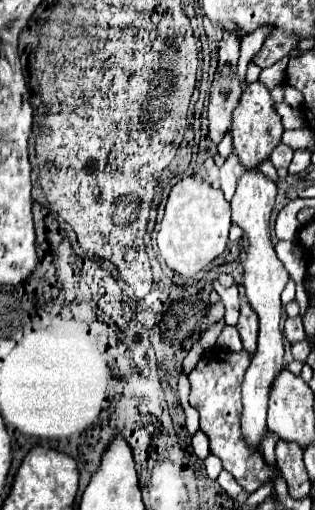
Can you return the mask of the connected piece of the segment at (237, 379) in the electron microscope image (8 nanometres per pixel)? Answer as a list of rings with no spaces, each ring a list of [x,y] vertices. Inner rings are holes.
[[[212,347],[202,355],[198,365],[190,371],[188,379],[192,385],[190,405],[200,413],[200,429],[210,439],[210,453],[222,461],[222,467],[230,471],[248,493],[252,493],[252,487],[260,487],[264,481],[268,481],[274,475],[274,469],[264,463],[260,453],[252,453],[252,449],[248,449],[240,437],[240,385],[248,365],[250,355],[244,349],[234,353]]]

